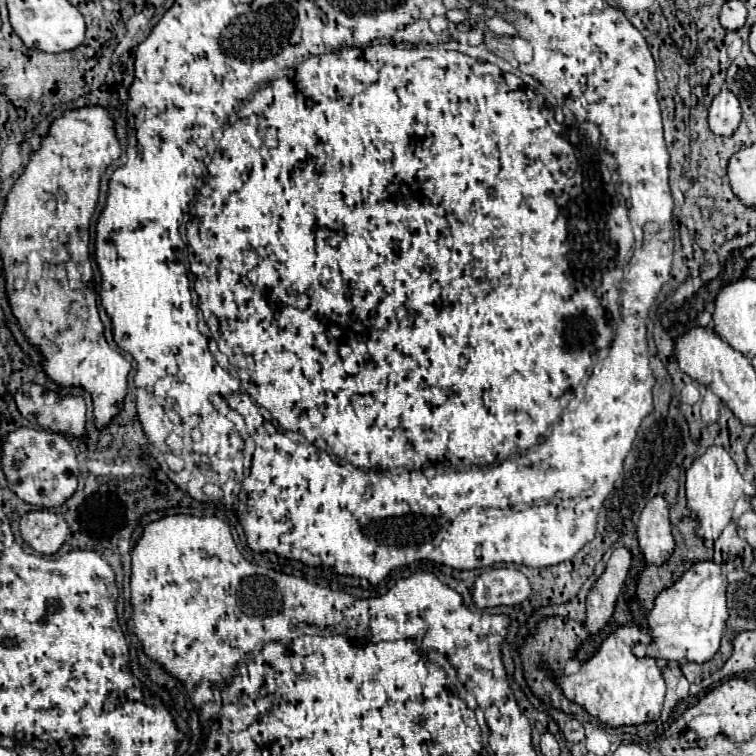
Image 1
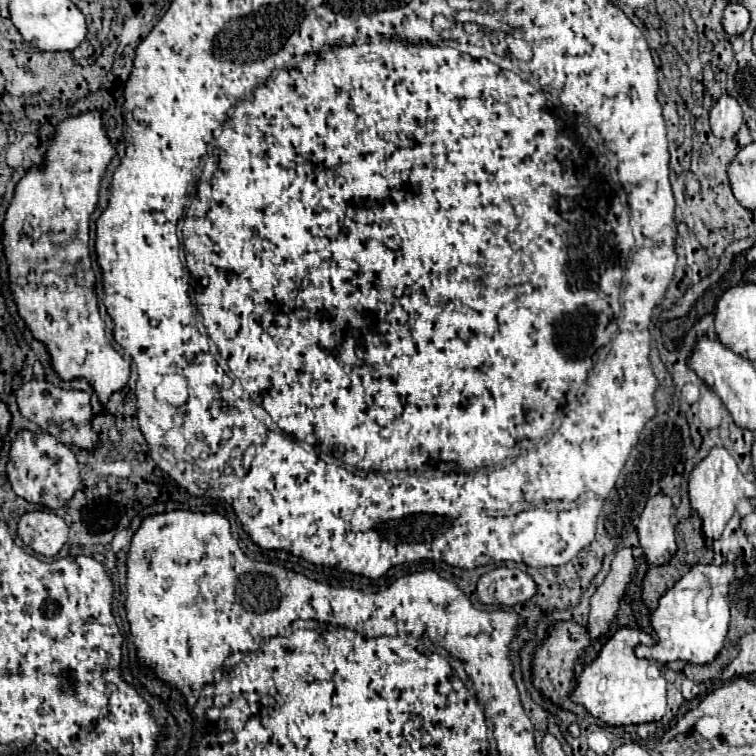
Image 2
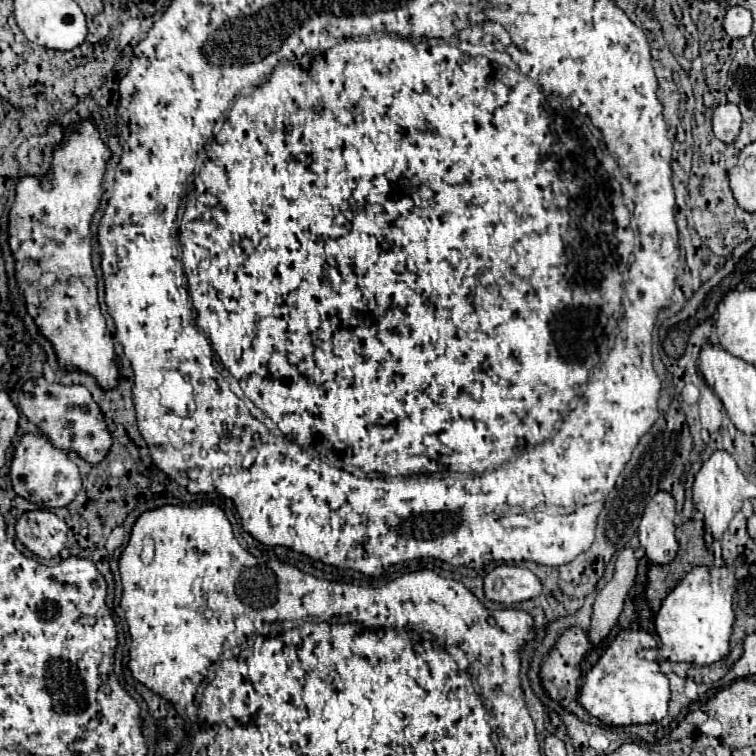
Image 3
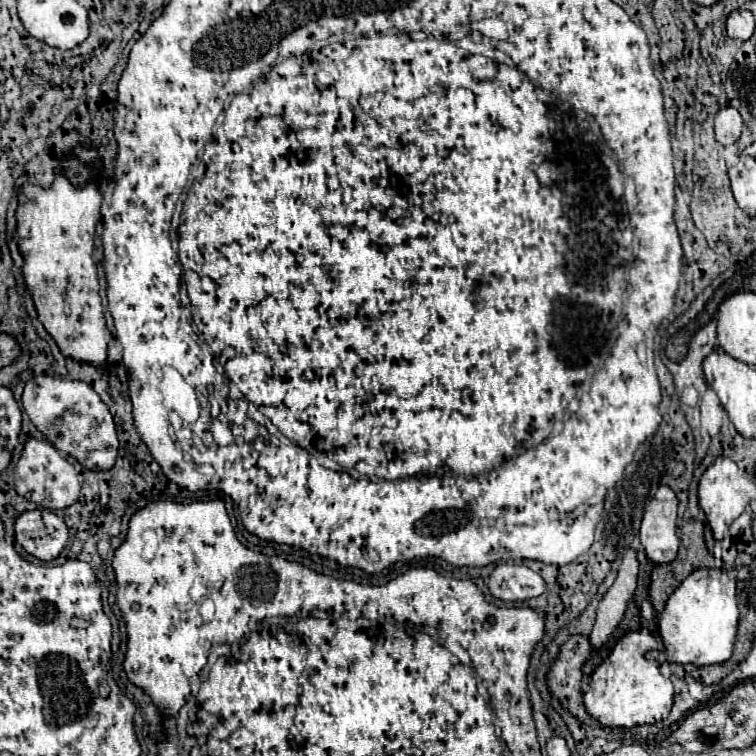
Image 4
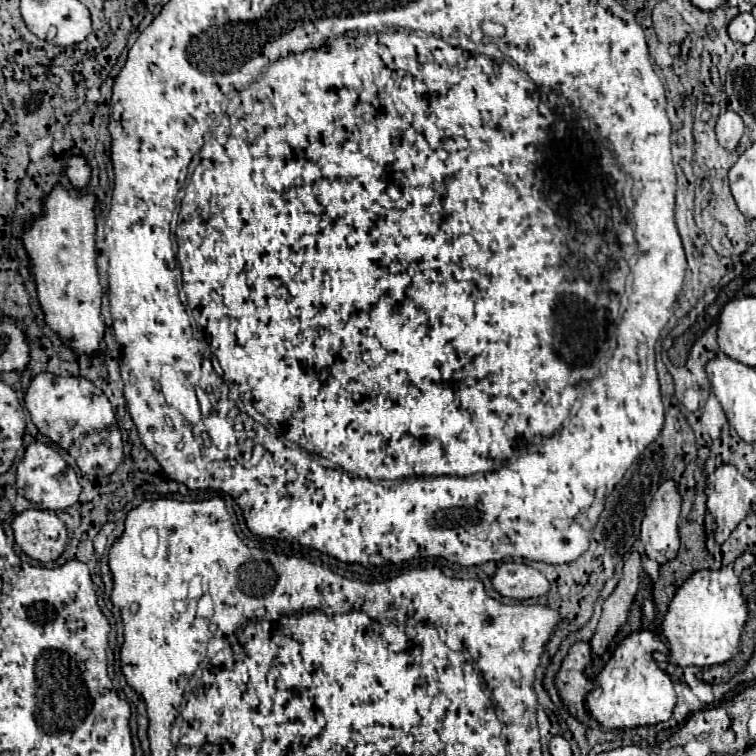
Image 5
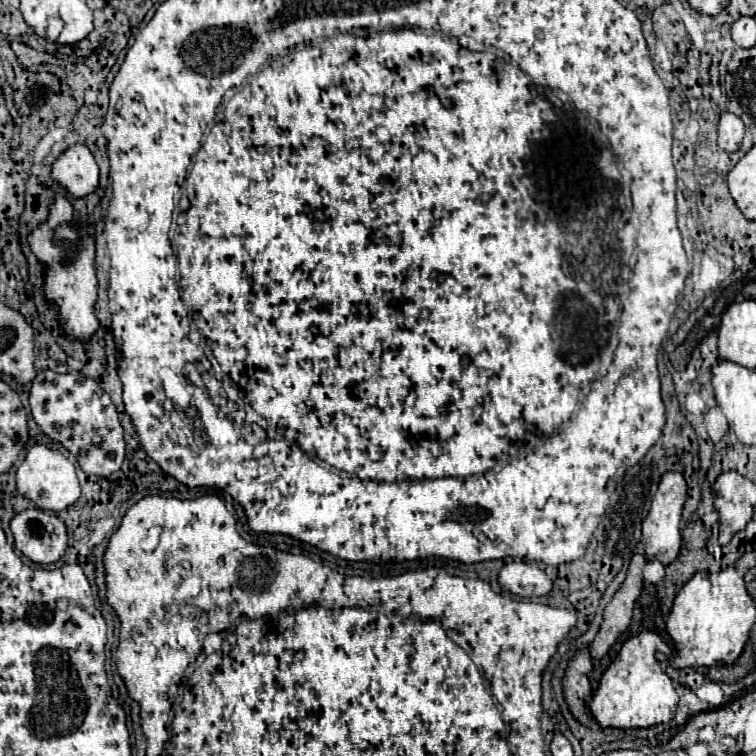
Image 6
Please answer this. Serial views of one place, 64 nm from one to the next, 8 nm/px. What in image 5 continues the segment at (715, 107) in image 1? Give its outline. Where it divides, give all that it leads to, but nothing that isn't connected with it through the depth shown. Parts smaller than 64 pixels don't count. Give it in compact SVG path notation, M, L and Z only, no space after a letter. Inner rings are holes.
M722 112L718 122L716 122L716 136L718 136L718 144L726 150L736 150L738 142L744 134L744 122L736 112Z

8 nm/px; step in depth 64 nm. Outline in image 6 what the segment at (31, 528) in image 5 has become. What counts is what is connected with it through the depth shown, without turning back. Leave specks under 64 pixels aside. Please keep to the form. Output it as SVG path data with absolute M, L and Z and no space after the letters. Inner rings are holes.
M28 508L10 522L16 548L36 564L58 562L66 552L66 526L52 512Z

